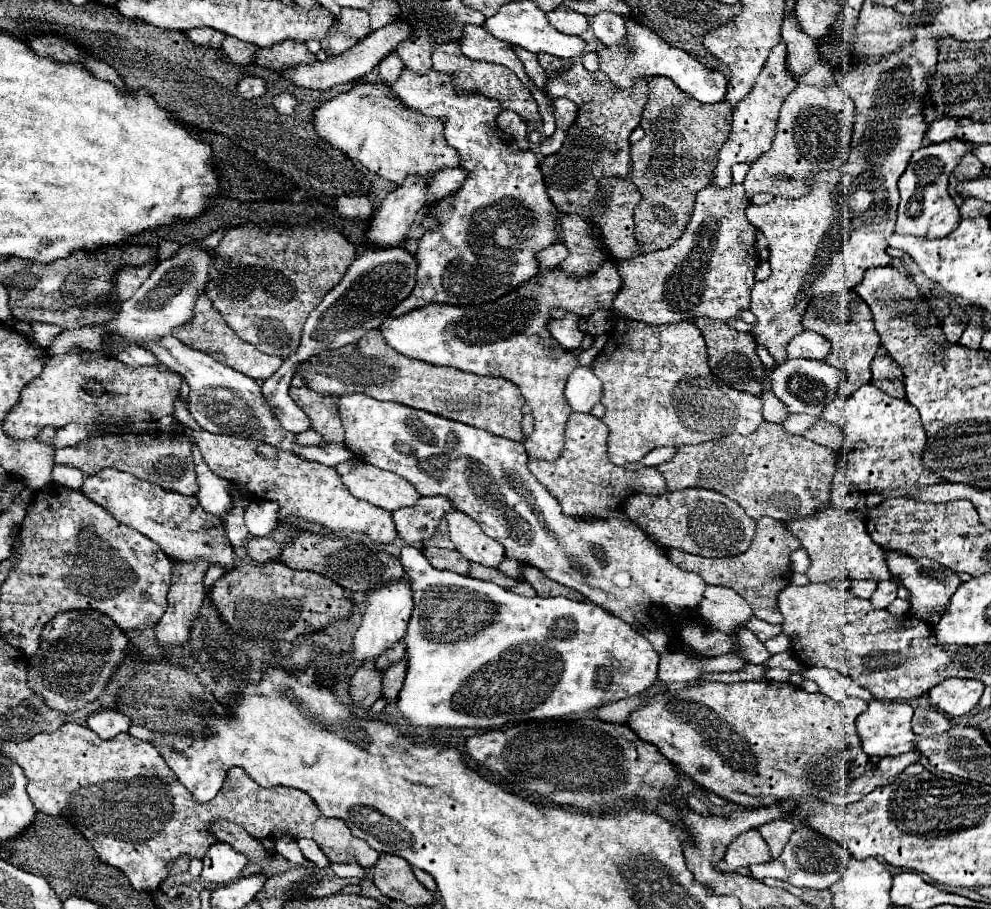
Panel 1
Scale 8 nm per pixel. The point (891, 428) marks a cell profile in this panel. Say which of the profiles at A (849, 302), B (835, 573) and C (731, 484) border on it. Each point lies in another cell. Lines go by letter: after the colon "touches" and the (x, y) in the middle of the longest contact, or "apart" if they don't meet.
A: touches (853, 391)
B: touches (847, 510)
C: touches (833, 478)

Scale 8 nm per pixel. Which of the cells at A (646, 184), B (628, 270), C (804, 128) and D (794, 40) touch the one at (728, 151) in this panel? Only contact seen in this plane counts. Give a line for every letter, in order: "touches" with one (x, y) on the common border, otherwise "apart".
A: touches (721, 147)
B: touches (721, 187)
C: touches (776, 124)
D: touches (785, 62)

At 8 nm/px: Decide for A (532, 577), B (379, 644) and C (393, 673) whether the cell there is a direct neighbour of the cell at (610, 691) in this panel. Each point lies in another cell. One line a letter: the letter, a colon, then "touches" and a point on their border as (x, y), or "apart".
A: touches (562, 595)
B: touches (411, 611)
C: touches (403, 678)

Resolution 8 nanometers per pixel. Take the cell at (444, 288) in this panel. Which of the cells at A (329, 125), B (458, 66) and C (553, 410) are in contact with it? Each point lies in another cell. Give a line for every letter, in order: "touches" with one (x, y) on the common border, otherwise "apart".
A: touches (429, 116)
B: touches (466, 94)
C: touches (465, 305)

